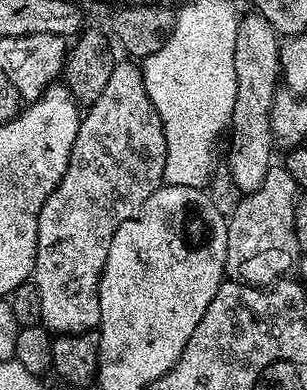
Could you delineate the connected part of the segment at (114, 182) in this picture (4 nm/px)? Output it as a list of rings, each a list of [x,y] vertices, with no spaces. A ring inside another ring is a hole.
[[[121,65],[121,71],[117,71],[117,75],[111,75],[111,79],[107,82],[99,99],[89,105],[84,114],[82,114],[79,133],[73,142],[67,169],[63,173],[59,185],[51,193],[51,197],[47,197],[47,201],[39,213],[39,225],[37,226],[37,256],[35,257],[35,265],[33,266],[31,279],[32,282],[37,284],[39,298],[42,302],[41,323],[44,324],[50,332],[56,333],[57,335],[74,335],[75,333],[92,331],[100,324],[101,314],[99,313],[99,293],[97,292],[97,287],[101,283],[101,274],[107,265],[107,253],[111,249],[111,241],[115,237],[119,225],[123,225],[123,221],[134,219],[135,216],[141,212],[141,206],[147,201],[147,197],[151,197],[151,193],[155,193],[163,186],[166,161],[167,141],[163,133],[163,125],[161,124],[161,118],[155,109],[155,105],[150,101],[149,94],[145,92],[145,81],[142,80],[137,83],[137,75],[129,75],[129,71],[125,71],[125,67]]]

